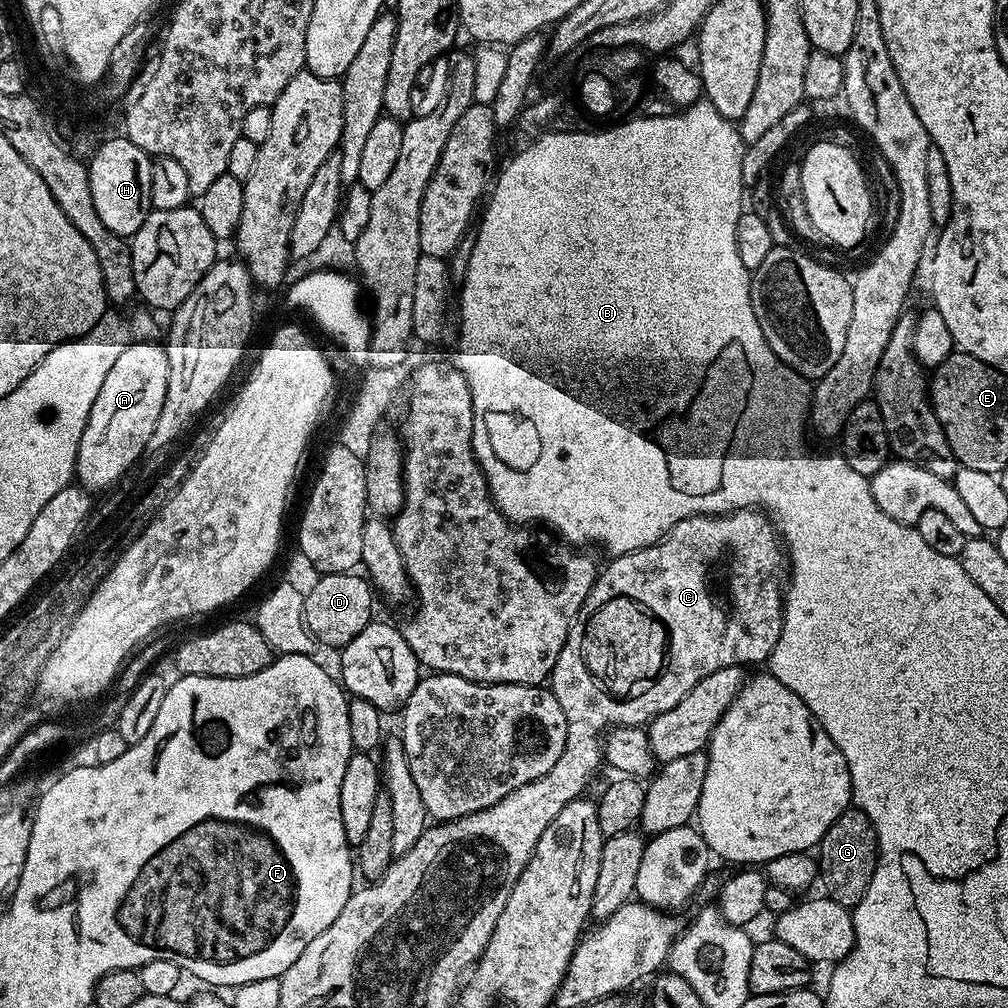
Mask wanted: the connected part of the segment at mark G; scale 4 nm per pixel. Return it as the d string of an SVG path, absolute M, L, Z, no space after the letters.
M849 806L826 830L818 845L818 880L824 888L823 895L830 897L838 906L846 909L855 908L874 878L876 857L880 850L880 839L876 836L876 827L870 818L858 806Z

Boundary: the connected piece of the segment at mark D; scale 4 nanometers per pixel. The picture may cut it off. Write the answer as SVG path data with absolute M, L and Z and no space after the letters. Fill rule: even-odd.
M355 571L350 572L326 572L312 584L312 589L304 592L304 622L308 628L309 634L316 641L317 645L333 650L339 650L347 646L350 642L354 642L354 638L358 638L358 634L362 634L362 630L366 630L368 624L373 623L372 616L372 596L374 597L374 589L363 575L356 576Z

